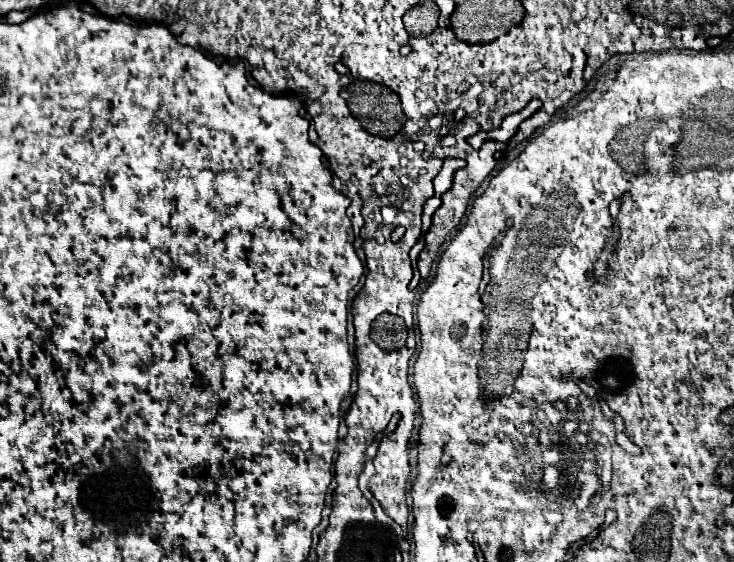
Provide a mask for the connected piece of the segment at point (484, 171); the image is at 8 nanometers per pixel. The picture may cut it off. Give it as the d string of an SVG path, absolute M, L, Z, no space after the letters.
M486 141L480 151L470 153L470 161L464 167L464 171L468 173L468 183L472 185L472 193L482 185L482 181L490 175L490 171L496 167L496 159L494 153L500 151L498 143L494 141Z

